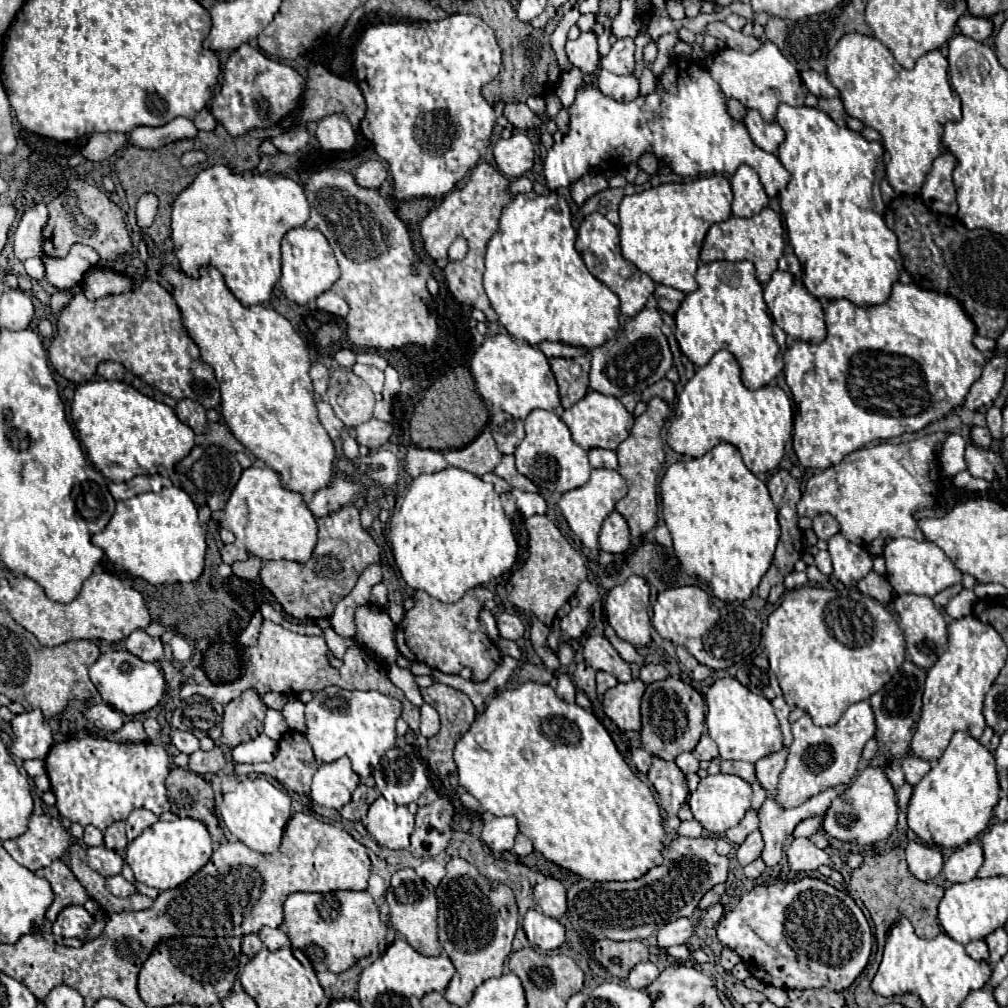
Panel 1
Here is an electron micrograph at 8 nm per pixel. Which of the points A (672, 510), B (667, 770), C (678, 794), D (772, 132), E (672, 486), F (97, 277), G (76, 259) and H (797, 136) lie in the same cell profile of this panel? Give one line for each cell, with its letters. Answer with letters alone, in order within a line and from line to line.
A E
B C
D
F
G
H

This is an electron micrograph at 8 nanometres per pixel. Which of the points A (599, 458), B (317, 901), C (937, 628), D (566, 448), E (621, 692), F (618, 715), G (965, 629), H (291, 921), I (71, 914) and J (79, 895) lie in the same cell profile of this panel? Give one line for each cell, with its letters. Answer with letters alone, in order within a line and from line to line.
A
B H
C
D
E F
G
I
J

